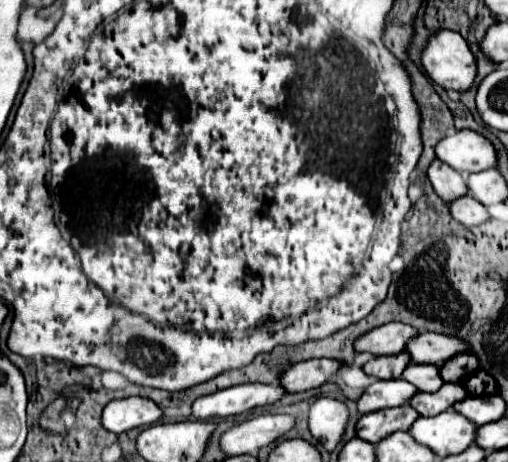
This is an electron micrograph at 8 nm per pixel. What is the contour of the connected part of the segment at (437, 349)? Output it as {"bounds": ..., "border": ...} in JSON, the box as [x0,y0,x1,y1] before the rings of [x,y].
{"bounds":[407,332,469,366],"border":[[[423,332],[407,348],[407,352],[415,362],[431,362],[437,366],[447,362],[447,358],[453,358],[455,354],[461,354],[467,350],[469,350],[467,340],[439,334],[439,332]]]}

